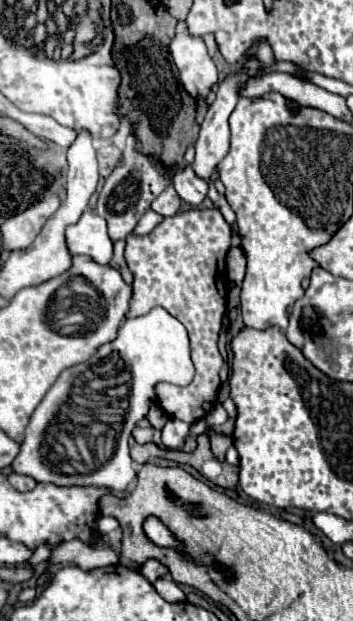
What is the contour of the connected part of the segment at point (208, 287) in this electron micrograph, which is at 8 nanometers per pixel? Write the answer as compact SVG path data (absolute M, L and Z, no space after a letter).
M198 210L178 212L164 218L148 236L128 236L126 238L126 262L134 276L132 282L132 302L128 316L144 316L154 306L166 308L174 318L178 318L188 334L192 348L192 362L196 374L190 386L180 388L172 384L158 384L156 396L158 404L172 418L192 424L204 418L220 392L220 366L222 356L218 352L216 340L226 310L228 276L226 276L226 252L232 246L232 230L222 218L220 210Z

